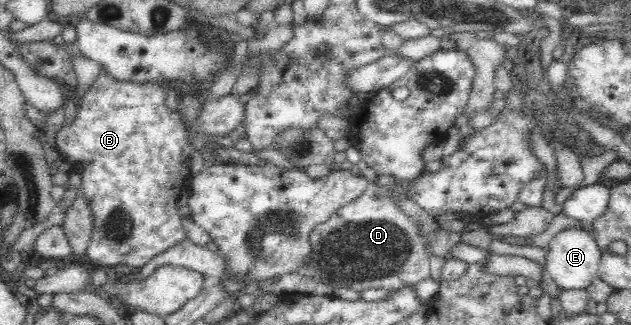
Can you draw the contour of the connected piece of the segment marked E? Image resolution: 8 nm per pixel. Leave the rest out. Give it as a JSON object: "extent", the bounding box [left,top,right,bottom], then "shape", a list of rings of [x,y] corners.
{"extent":[545,228,602,290],"shape":[[[566,228],[552,238],[545,256],[545,269],[562,290],[585,289],[595,278],[599,278],[601,256],[602,251],[591,234],[582,228]]]}

